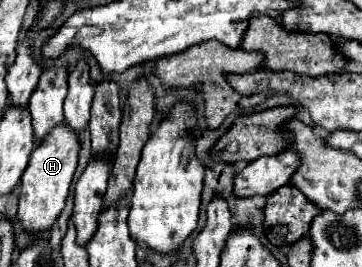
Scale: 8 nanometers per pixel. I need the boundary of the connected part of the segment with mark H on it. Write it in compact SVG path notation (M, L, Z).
M65 124L53 128L49 136L43 140L43 144L37 144L37 148L33 150L29 166L21 176L21 194L17 210L17 220L29 234L39 236L41 232L51 230L51 226L63 212L71 178L77 168L77 154L79 154L79 138Z

